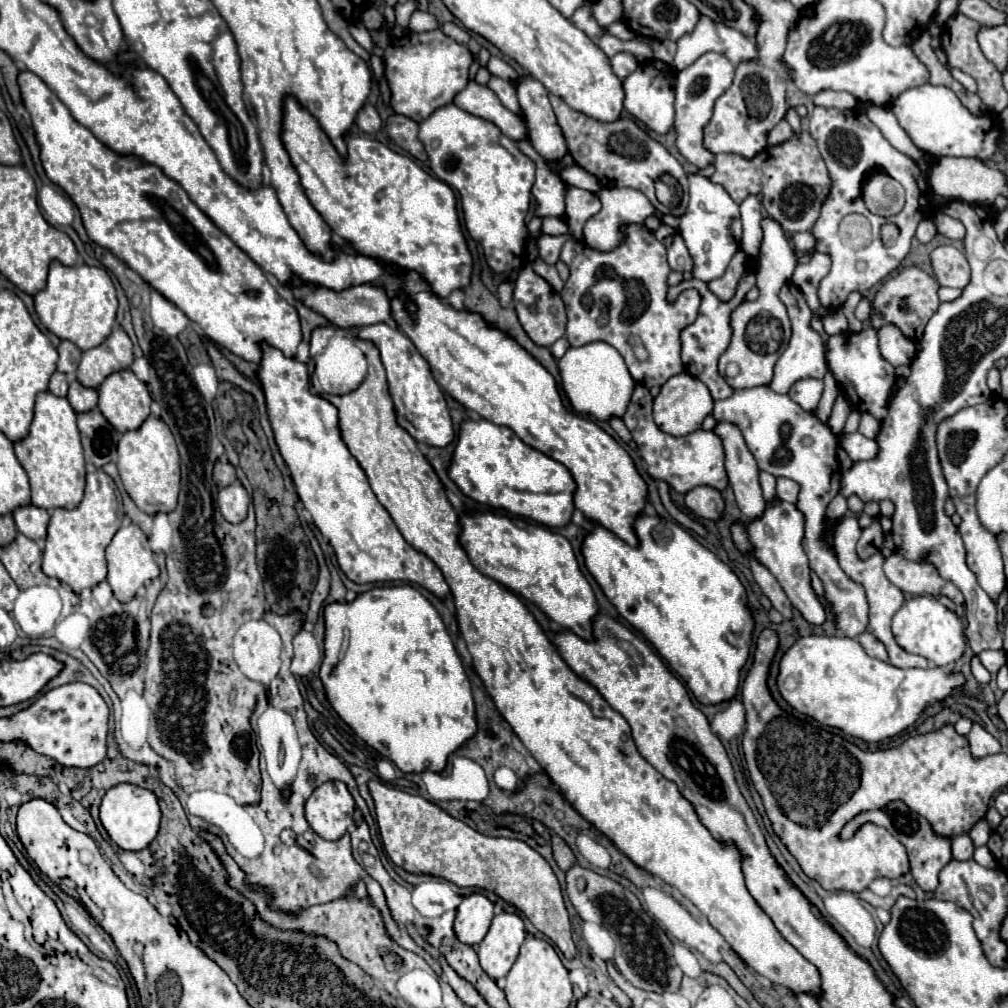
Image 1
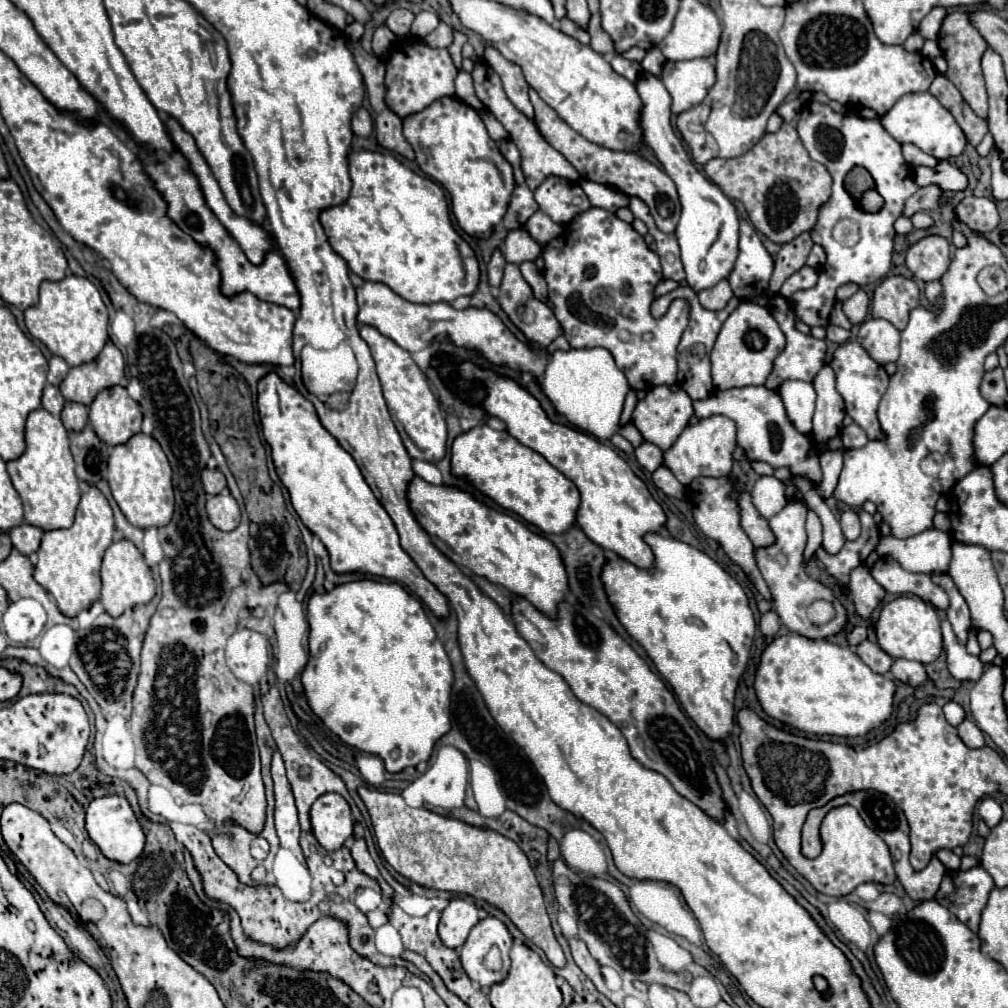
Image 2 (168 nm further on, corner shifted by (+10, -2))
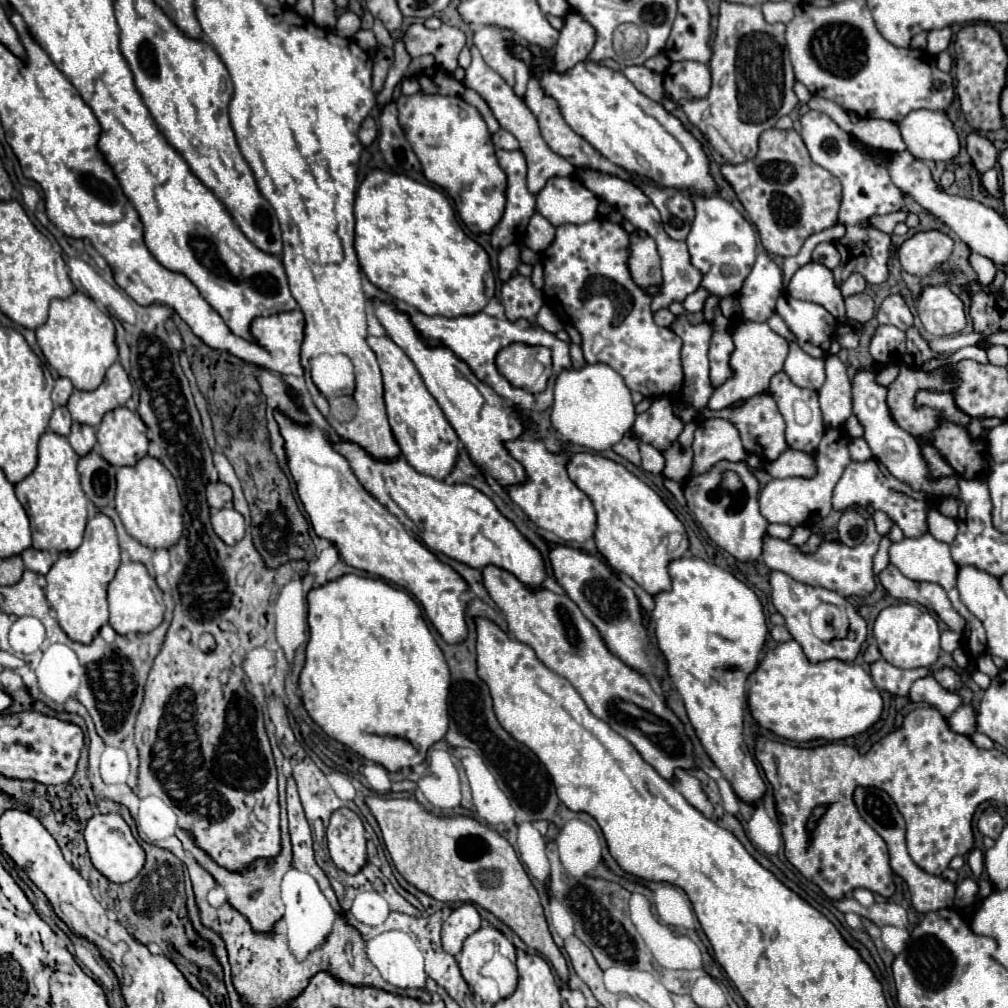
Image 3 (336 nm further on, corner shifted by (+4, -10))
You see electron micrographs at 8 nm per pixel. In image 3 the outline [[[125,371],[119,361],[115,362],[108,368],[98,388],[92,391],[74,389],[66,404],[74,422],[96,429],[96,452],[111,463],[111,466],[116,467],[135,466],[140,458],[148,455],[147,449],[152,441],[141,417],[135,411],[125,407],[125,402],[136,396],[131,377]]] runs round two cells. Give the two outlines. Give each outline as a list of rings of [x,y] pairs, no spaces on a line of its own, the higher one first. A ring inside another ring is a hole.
[[[117,361],[108,368],[103,382],[95,390],[74,389],[66,404],[71,419],[96,429],[105,414],[115,408],[125,407],[125,402],[136,396],[131,377],[125,371]]]
[[[126,407],[115,408],[108,414],[105,414],[103,421],[96,428],[97,445],[96,452],[102,455],[111,466],[135,466],[140,458],[148,455],[148,446],[152,441],[149,438],[147,426],[141,420],[137,413]]]

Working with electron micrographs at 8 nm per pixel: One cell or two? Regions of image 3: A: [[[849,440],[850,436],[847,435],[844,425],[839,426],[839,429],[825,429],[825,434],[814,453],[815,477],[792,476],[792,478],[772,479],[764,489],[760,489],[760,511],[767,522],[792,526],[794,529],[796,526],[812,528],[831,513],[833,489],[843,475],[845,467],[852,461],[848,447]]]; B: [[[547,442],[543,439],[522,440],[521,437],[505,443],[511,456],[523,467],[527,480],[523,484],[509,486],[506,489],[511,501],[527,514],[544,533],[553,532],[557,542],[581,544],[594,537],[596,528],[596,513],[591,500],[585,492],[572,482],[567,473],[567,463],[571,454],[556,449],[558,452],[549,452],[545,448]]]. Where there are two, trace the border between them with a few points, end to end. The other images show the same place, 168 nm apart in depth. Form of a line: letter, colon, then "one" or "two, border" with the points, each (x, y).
A: one
B: one

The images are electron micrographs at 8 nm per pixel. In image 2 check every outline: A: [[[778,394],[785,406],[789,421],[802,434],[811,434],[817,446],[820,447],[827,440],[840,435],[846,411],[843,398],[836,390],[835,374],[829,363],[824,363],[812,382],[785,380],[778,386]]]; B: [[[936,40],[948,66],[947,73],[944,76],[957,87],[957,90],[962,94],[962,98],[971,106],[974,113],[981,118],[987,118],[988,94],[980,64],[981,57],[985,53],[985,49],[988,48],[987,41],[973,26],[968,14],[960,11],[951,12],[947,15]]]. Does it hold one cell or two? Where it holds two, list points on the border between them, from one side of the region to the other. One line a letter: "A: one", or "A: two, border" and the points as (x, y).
A: two, border (812, 382), (815, 393), (815, 406), (811, 418), (811, 433)
B: one

